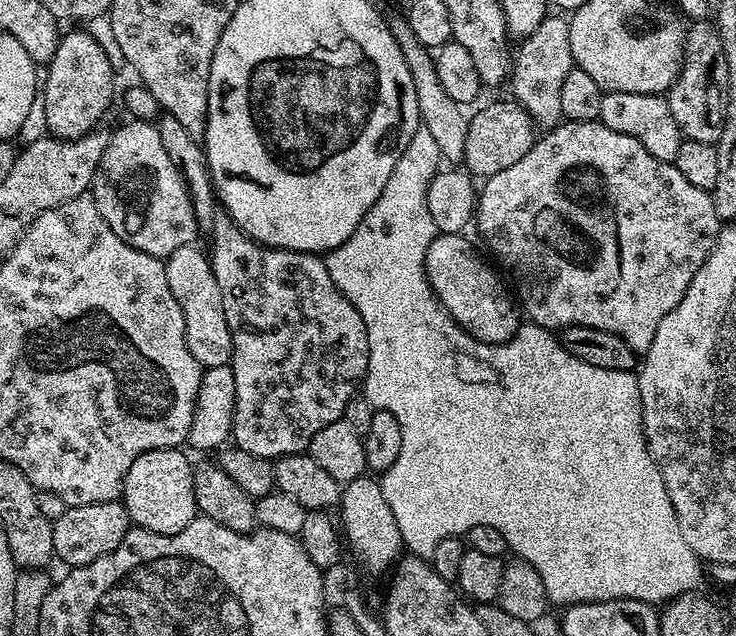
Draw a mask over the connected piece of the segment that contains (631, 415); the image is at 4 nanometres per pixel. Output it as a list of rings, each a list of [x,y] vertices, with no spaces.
[[[421,126],[414,138],[410,138],[410,146],[406,146],[402,158],[398,158],[394,174],[390,174],[386,186],[382,186],[378,202],[374,202],[366,218],[358,222],[358,230],[354,230],[354,234],[350,234],[350,238],[346,238],[342,246],[338,246],[326,256],[330,278],[334,278],[334,286],[338,286],[338,290],[354,306],[354,310],[358,310],[368,331],[368,373],[362,385],[362,395],[372,403],[373,409],[394,414],[394,418],[398,418],[398,426],[402,426],[402,450],[398,450],[394,466],[383,472],[379,481],[382,494],[386,494],[386,503],[398,521],[398,530],[402,533],[405,549],[425,560],[428,554],[438,547],[438,542],[445,538],[463,537],[470,530],[474,530],[474,526],[494,526],[494,530],[499,530],[502,538],[506,538],[509,549],[519,559],[538,570],[538,578],[542,578],[548,603],[552,606],[607,600],[637,600],[653,606],[663,606],[675,596],[697,591],[701,587],[700,579],[705,579],[706,572],[700,557],[694,554],[694,550],[690,550],[690,546],[686,546],[686,538],[682,538],[682,526],[678,526],[670,494],[666,494],[662,474],[658,474],[658,466],[650,458],[642,426],[637,373],[616,370],[616,374],[608,374],[614,382],[612,404],[550,404],[550,382],[554,374],[566,370],[566,366],[570,366],[572,360],[564,356],[564,345],[549,329],[524,322],[506,342],[482,342],[469,336],[466,329],[444,308],[444,303],[436,297],[432,283],[428,281],[428,271],[424,269],[424,263],[434,235],[430,210],[427,209],[428,181],[435,178],[441,164],[442,157],[437,140],[430,134],[430,130]]]

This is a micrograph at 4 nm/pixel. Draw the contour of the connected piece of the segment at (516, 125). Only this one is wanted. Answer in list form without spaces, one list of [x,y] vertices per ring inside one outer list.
[[[507,99],[496,100],[493,104],[478,109],[476,113],[471,113],[466,130],[463,163],[473,177],[487,178],[498,174],[498,170],[514,166],[514,162],[529,153],[538,138],[535,121],[528,112],[515,99]]]

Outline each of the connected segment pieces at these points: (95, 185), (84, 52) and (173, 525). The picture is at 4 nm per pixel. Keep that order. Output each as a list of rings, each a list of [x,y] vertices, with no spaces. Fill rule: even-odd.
[[[129,119],[129,124],[124,124],[115,133],[109,135],[108,145],[102,154],[102,158],[96,167],[96,173],[92,179],[90,195],[98,206],[102,218],[130,246],[140,248],[146,254],[166,258],[178,246],[186,246],[197,239],[198,229],[194,210],[190,206],[190,194],[174,166],[170,157],[166,155],[166,149],[162,147],[160,129],[155,123]]]
[[[65,31],[61,35],[58,46],[54,50],[54,58],[48,61],[46,71],[42,76],[42,91],[46,98],[46,126],[47,135],[54,136],[58,140],[77,140],[86,134],[97,131],[101,127],[100,119],[108,112],[112,104],[112,91],[116,88],[116,80],[112,77],[114,66],[110,58],[106,58],[106,50],[93,38],[91,32]]]
[[[163,448],[134,458],[124,479],[122,503],[135,527],[158,534],[178,534],[198,515],[192,477],[194,464],[182,453],[180,448]]]

